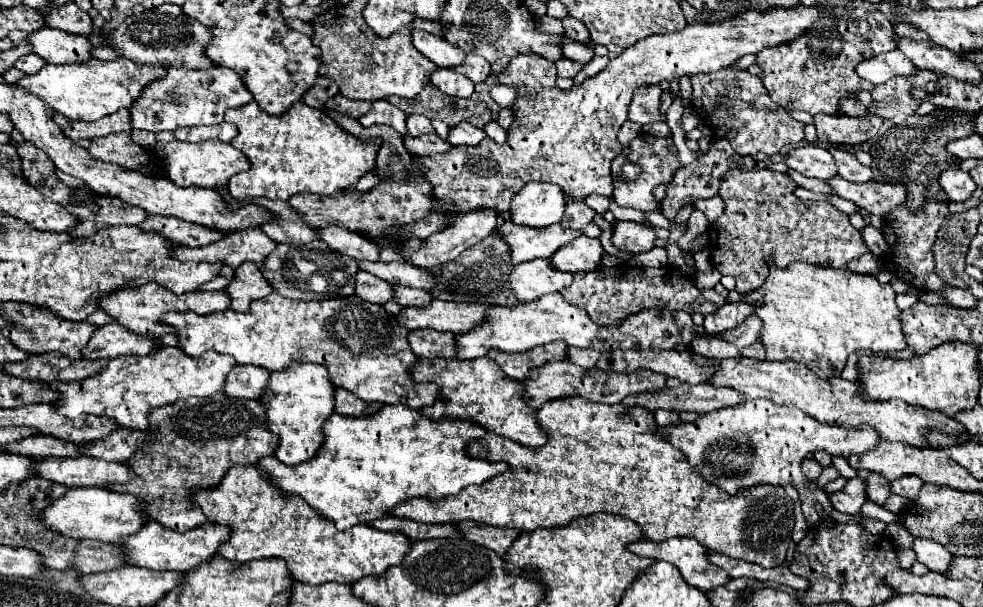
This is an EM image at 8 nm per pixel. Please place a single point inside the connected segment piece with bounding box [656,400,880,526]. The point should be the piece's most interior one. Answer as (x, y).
(752, 443)

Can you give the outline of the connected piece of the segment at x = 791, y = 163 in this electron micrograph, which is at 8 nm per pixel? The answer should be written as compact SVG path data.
M804 144L800 148L788 150L784 156L784 164L808 178L820 178L828 182L836 174L836 166L832 154L818 144Z

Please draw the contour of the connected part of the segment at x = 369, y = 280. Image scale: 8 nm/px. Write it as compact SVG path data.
M358 272L354 282L354 296L372 304L384 304L392 300L392 284L382 282L380 278L374 278L372 274Z

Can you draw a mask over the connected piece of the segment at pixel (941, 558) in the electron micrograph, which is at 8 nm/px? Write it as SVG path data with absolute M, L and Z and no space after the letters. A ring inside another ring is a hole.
M914 538L912 550L916 552L918 562L922 562L930 570L942 572L942 574L946 570L946 564L950 564L950 558L952 558L946 548L938 546L938 542L930 542L926 538Z

